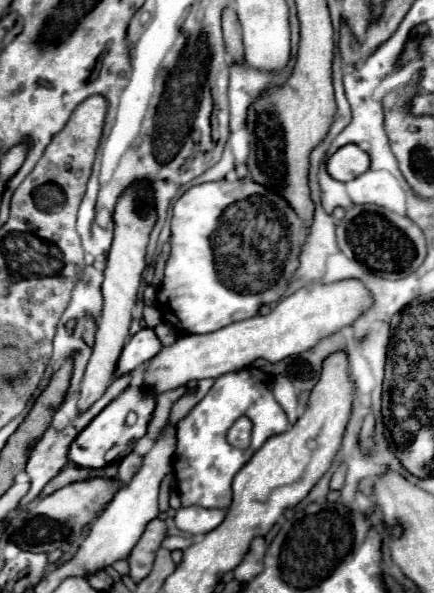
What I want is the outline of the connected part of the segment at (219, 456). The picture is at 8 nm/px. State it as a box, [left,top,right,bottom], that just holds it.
[175,367,289,509]

